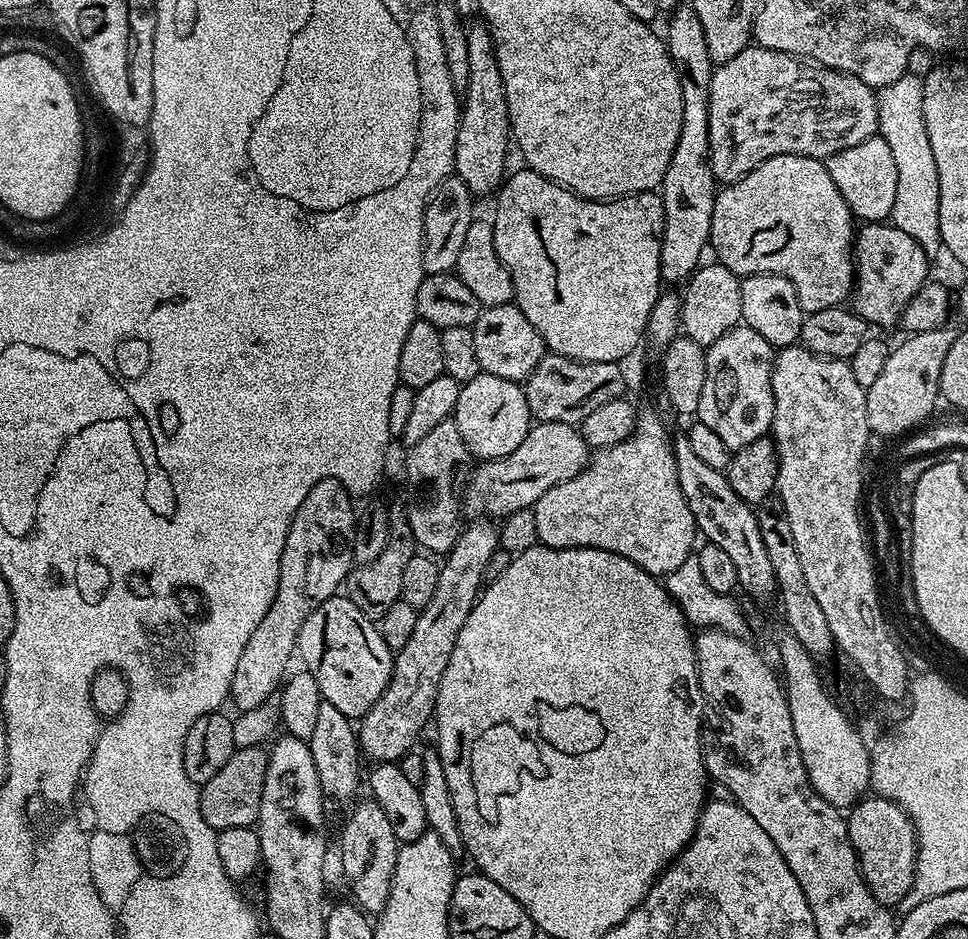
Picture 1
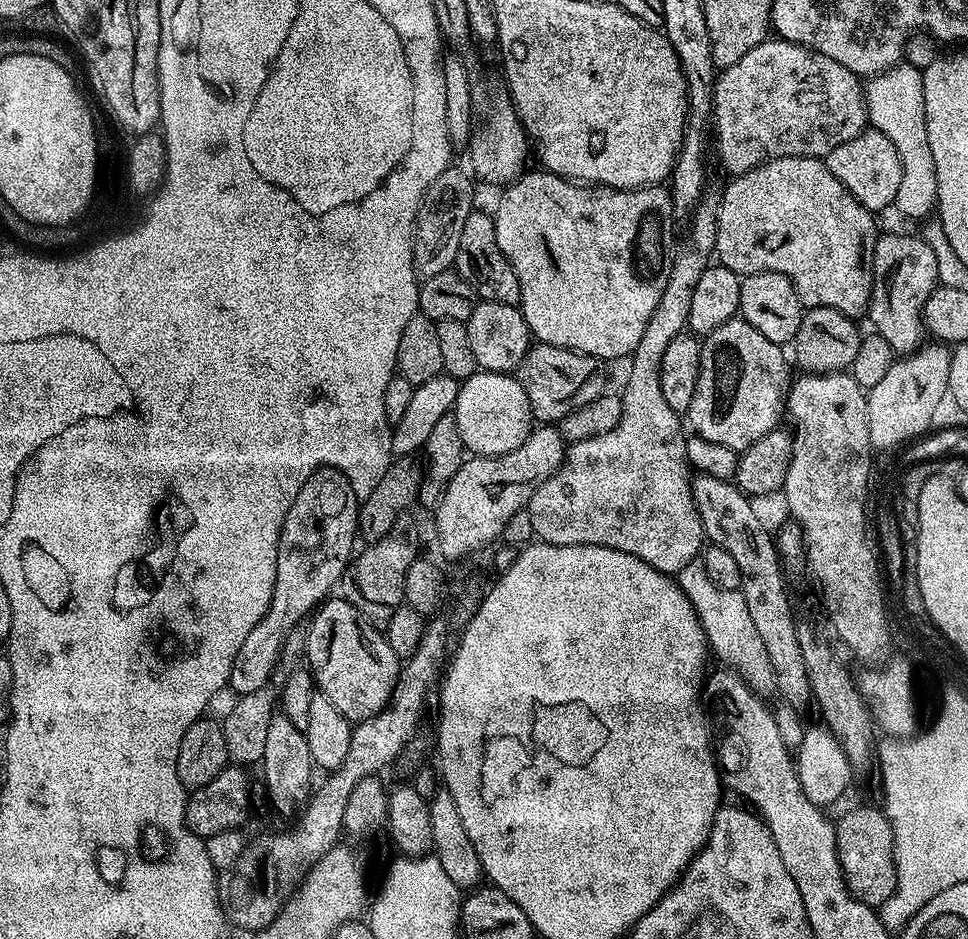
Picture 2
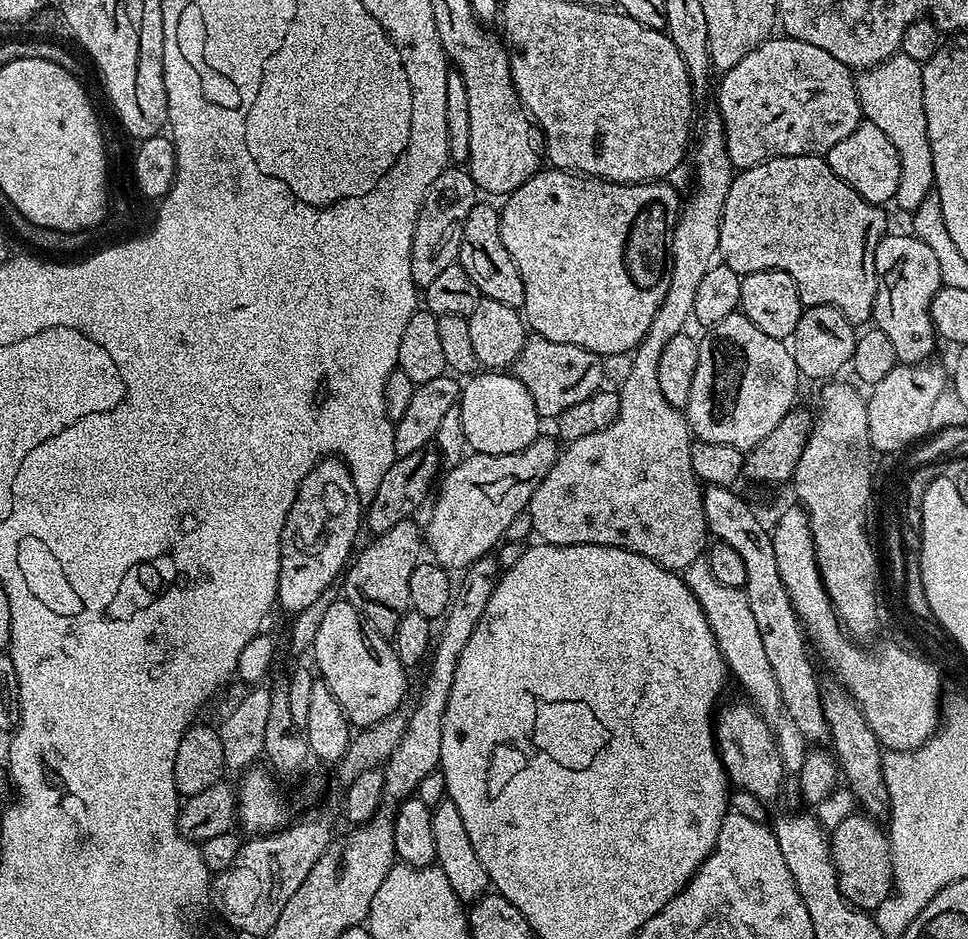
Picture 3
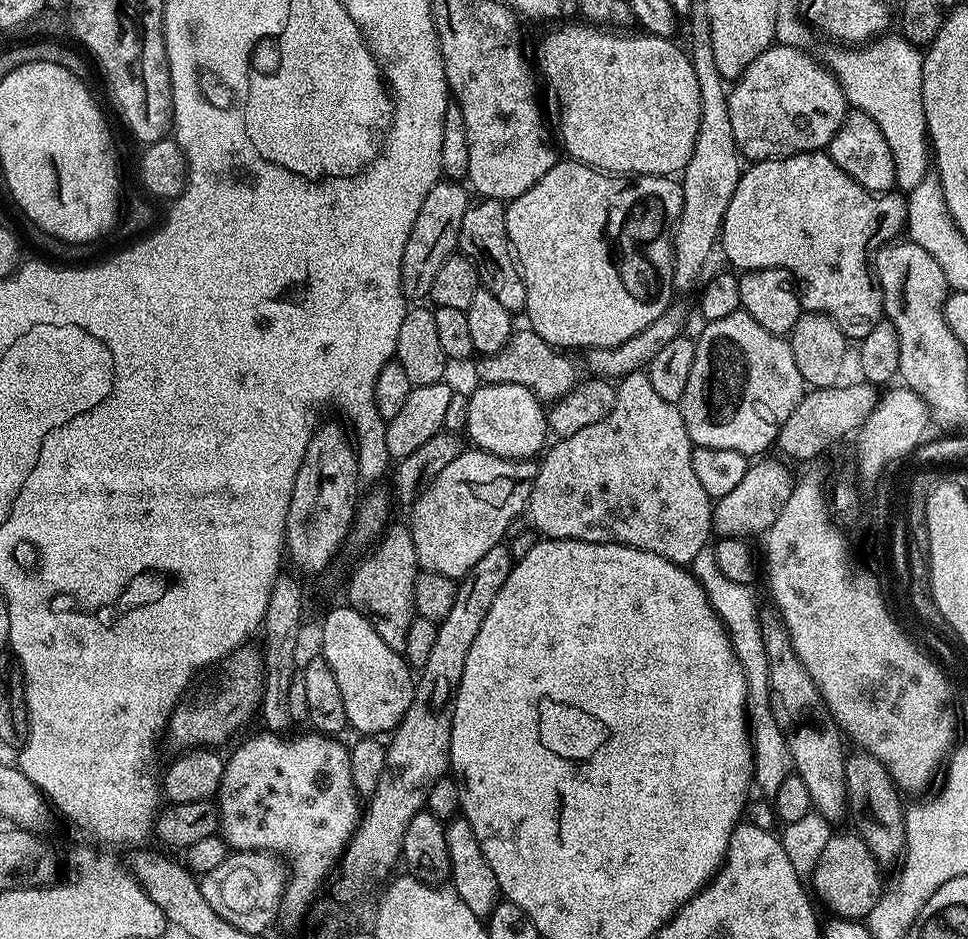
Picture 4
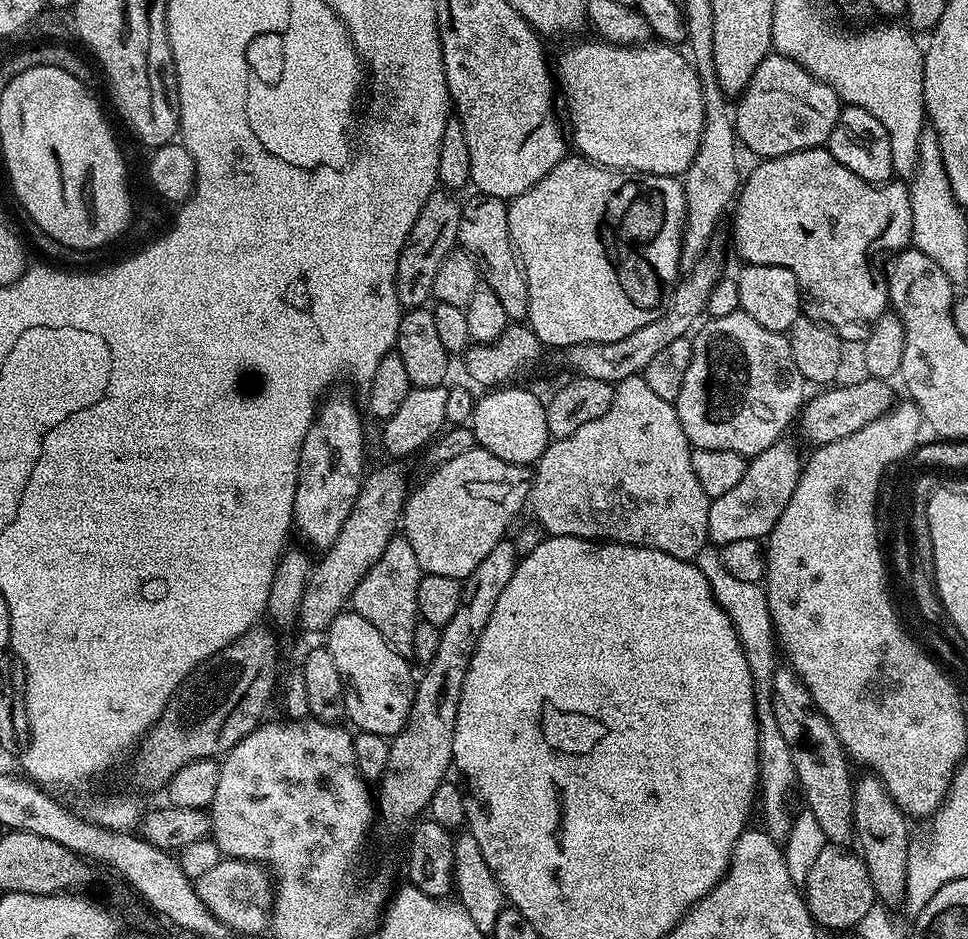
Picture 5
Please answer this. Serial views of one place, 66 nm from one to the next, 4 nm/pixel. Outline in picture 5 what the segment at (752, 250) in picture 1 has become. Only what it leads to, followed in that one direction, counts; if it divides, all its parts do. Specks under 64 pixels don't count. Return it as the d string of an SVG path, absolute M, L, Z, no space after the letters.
M824 146L764 158L757 164L760 165L749 176L747 173L731 213L732 244L741 261L790 270L807 299L809 296L820 303L823 319L836 326L845 324L852 328L848 332L849 338L859 341L862 332L856 328L867 329L890 308L886 257L909 247L912 238L909 185L904 182L871 184L858 178L854 170L846 170L846 166L842 166Z

